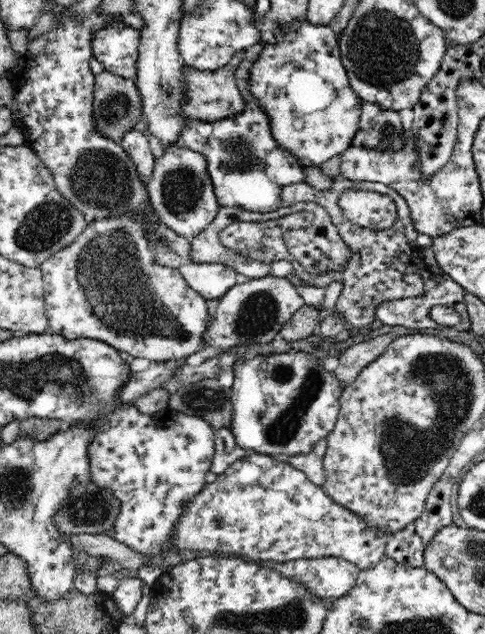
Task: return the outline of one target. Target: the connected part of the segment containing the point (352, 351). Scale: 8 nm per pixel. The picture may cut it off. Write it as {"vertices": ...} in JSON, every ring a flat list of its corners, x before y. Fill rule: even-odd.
{"vertices":[[383,334,375,338,359,342,338,353,339,364,334,376,340,380,342,389,350,385,358,374,370,362,373,362,394,341,392,334]]}

